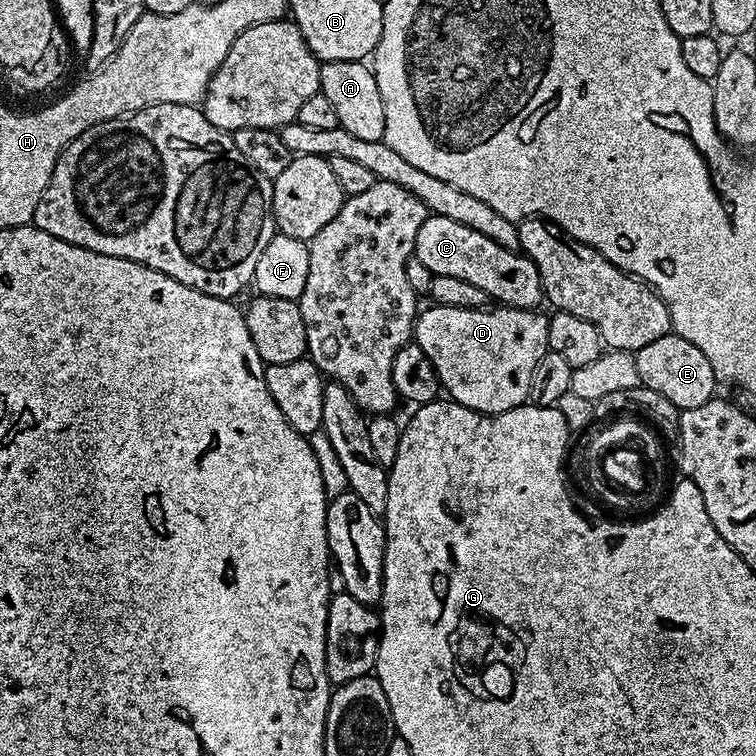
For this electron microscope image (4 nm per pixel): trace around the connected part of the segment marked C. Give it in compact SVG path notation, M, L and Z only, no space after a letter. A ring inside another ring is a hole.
M429 215L422 222L422 230L418 230L415 253L418 262L426 265L433 276L447 274L453 278L466 278L473 286L478 286L487 294L489 301L506 308L541 307L545 299L542 278L538 274L538 266L521 254L511 252L498 242L486 238L486 234L478 234L478 230L470 230L470 226L462 226L462 222L454 222L454 218L442 218Z

